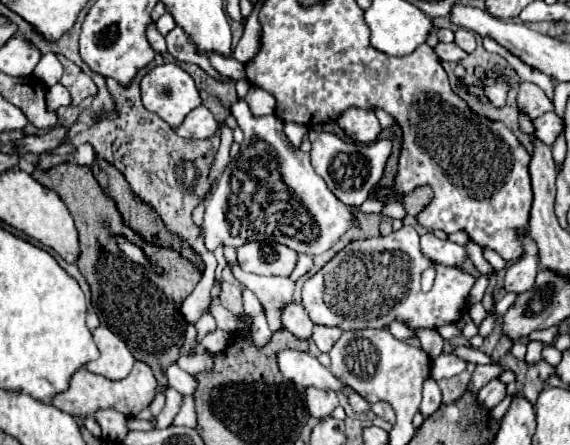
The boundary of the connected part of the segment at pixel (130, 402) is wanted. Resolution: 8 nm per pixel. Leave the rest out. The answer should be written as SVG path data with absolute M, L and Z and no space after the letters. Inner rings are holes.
M136 360L132 372L122 380L108 380L108 378L88 372L86 368L78 368L70 378L68 390L56 394L52 398L52 404L56 408L60 408L62 412L68 412L70 416L76 416L76 418L90 416L92 412L96 412L100 408L114 408L126 416L136 416L154 400L154 394L156 394L154 390L156 390L156 378L154 378L152 370L144 362ZM118 404L122 404L122 406L118 406Z

